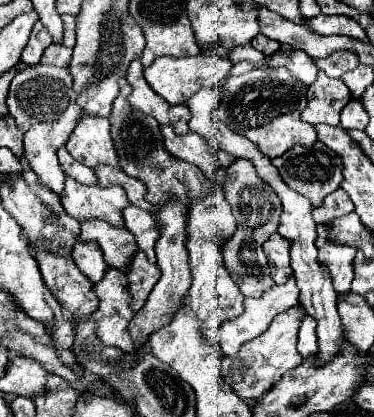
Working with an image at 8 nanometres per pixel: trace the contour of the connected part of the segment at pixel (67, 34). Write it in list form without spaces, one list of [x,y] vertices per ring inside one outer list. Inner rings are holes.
[[[62,16],[62,20],[64,20],[64,46],[74,46],[74,22],[76,22],[76,18],[74,16]]]

